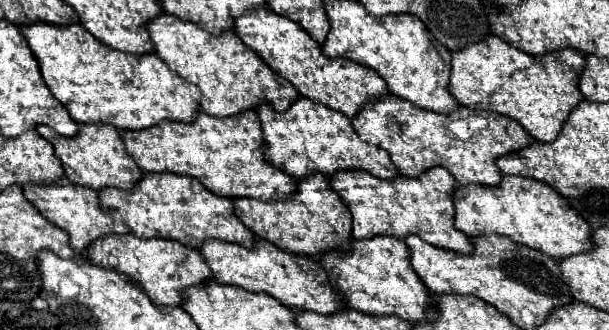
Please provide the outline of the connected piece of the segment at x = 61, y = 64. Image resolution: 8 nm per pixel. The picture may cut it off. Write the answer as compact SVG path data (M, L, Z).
M32 22L20 26L34 52L50 92L80 124L104 122L120 130L144 130L162 120L192 122L198 112L200 92L170 70L154 52L130 54L96 40L80 24L58 26Z

